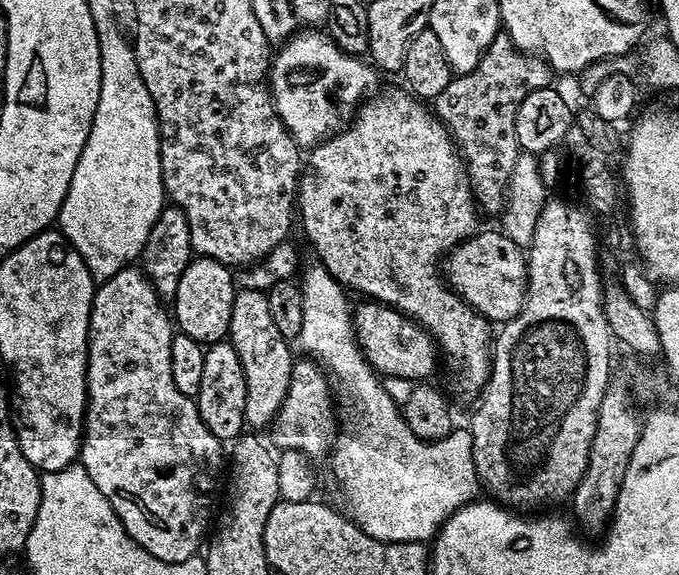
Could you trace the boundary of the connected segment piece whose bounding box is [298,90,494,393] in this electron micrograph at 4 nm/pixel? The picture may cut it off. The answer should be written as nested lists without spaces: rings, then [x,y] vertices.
[[[407,91],[388,92],[377,100],[369,99],[359,105],[358,111],[347,125],[340,129],[335,136],[329,136],[315,148],[307,153],[306,163],[302,168],[302,175],[298,185],[298,220],[304,223],[304,232],[316,251],[315,259],[326,266],[326,270],[332,277],[344,285],[345,289],[361,292],[361,297],[372,302],[379,302],[396,308],[409,316],[417,324],[421,324],[426,331],[436,340],[437,349],[448,359],[456,380],[464,392],[479,393],[488,383],[492,374],[492,353],[494,351],[494,328],[481,312],[475,312],[458,293],[448,287],[445,277],[442,275],[442,261],[447,257],[451,249],[456,248],[464,240],[476,235],[481,227],[478,205],[475,196],[472,195],[472,182],[468,176],[468,170],[464,158],[456,147],[455,140],[448,127],[440,121],[439,116],[427,103],[421,102],[417,97]]]

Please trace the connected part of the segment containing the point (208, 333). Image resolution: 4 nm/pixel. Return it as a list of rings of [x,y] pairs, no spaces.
[[[197,255],[189,262],[182,274],[182,282],[178,282],[174,301],[174,324],[183,335],[205,346],[219,344],[227,337],[230,314],[234,310],[234,298],[238,291],[232,272],[229,265],[208,256]]]

